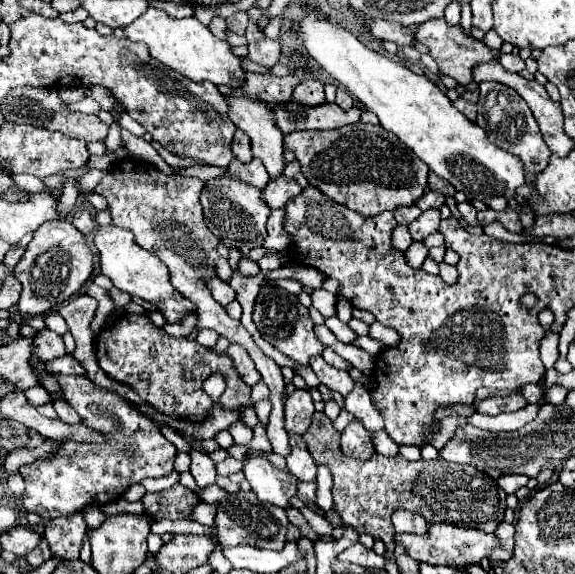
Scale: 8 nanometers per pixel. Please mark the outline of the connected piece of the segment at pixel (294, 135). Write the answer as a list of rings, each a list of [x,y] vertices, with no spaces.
[[[360,121],[334,131],[292,131],[284,135],[284,149],[296,155],[302,165],[302,175],[310,185],[324,191],[336,203],[344,203],[362,215],[378,215],[380,211],[394,211],[394,207],[400,205],[414,205],[424,195],[428,185],[428,165],[416,159],[416,155],[412,155],[412,151],[396,139],[396,135],[388,133],[380,125],[376,127]]]

